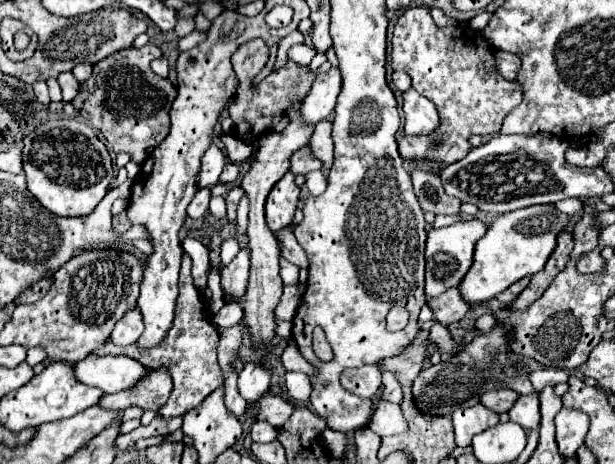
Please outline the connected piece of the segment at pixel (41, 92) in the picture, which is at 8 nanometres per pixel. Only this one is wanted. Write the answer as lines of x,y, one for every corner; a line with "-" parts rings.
36,80
36,82
32,84
32,88
34,88
34,94
36,94
38,102
48,106
48,104
50,104
50,96
48,96
48,88
46,88
46,82
44,82
44,80

